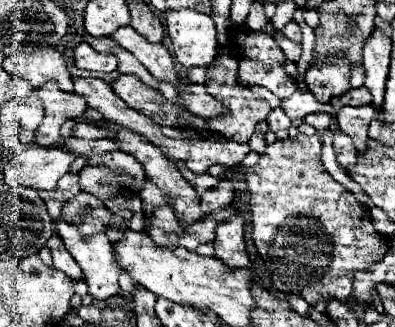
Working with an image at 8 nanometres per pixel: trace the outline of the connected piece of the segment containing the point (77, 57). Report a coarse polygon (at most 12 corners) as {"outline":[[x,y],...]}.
{"outline":[[86,41],[74,49],[76,67],[88,73],[110,73],[116,55],[96,53]]}

